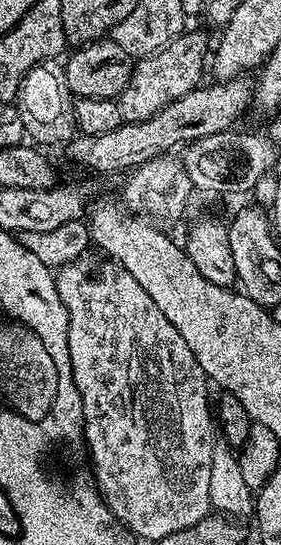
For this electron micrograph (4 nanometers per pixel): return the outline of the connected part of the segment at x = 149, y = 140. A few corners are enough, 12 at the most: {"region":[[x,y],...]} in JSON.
{"region":[[242,75],[192,89],[151,119],[81,133],[70,159],[125,175],[253,105]]}

